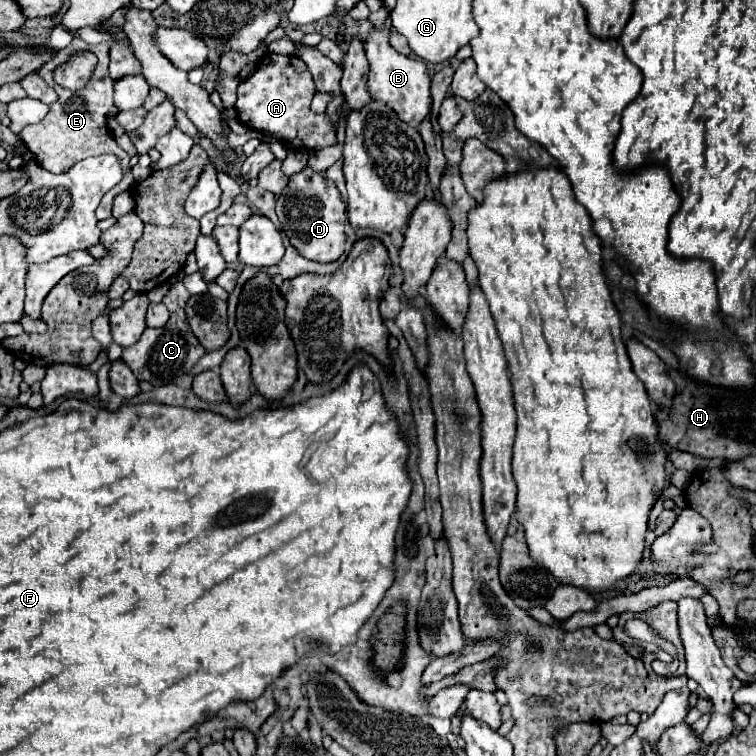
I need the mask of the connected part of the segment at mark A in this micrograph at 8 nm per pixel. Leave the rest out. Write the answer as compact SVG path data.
M267 52L257 64L255 72L239 82L235 110L247 130L277 136L289 150L321 150L335 146L337 136L327 114L315 114L311 100L315 96L315 82L307 64L297 56L281 56Z

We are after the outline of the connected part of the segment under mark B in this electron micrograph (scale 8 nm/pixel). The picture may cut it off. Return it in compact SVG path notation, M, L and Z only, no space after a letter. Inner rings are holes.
M391 18L385 20L383 28L373 26L369 30L369 36L365 40L365 52L371 64L367 90L373 98L389 104L399 114L399 118L403 118L403 122L417 128L417 124L427 116L429 106L431 106L431 94L429 94L431 78L429 78L425 62L401 56L393 46L389 46L391 44L389 36L391 36Z

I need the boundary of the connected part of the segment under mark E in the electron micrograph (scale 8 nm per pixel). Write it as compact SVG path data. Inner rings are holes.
M75 38L67 48L59 50L49 62L45 62L39 70L39 76L49 84L53 86L55 90L59 90L59 100L55 104L49 106L49 114L37 122L37 124L29 124L21 130L21 140L25 142L25 146L33 152L37 164L45 166L45 170L53 172L53 174L61 174L61 172L67 172L71 166L75 166L77 162L90 157L97 156L97 154L115 154L119 156L121 160L121 168L123 171L123 180L119 184L115 185L115 188L111 188L101 199L99 206L96 209L96 217L99 220L103 218L109 218L112 216L111 206L113 206L113 198L125 190L129 190L129 186L133 184L133 174L131 166L129 165L130 156L119 148L117 142L113 140L113 136L109 134L107 130L107 118L111 114L111 110L115 108L115 102L113 102L113 80L109 76L109 42L101 42L97 46L93 44L87 44L79 38ZM75 50L91 50L97 54L99 62L97 62L97 68L93 72L93 78L91 82L79 90L79 92L63 92L61 88L55 86L55 82L51 80L53 78L53 70L55 66L63 64L67 60L67 56ZM63 96L67 96L67 100L63 102Z

